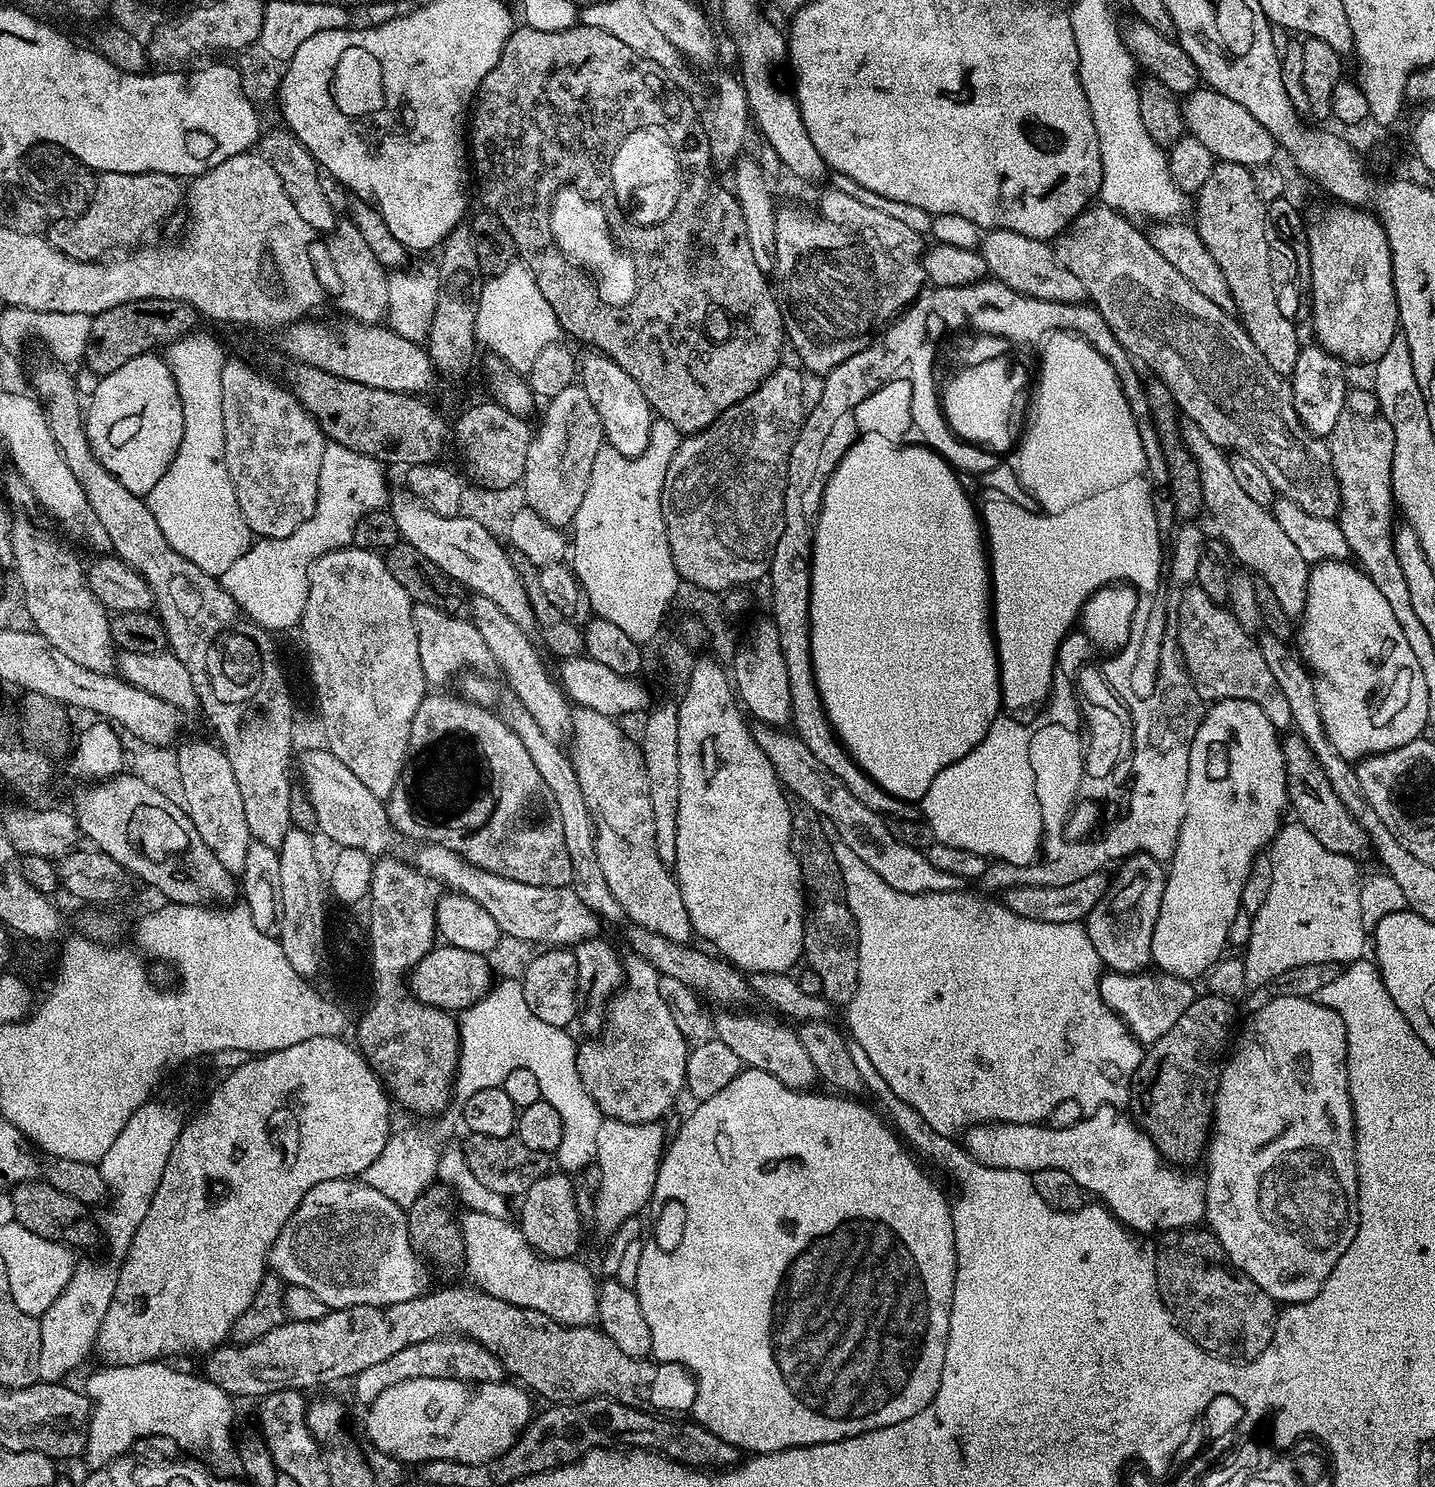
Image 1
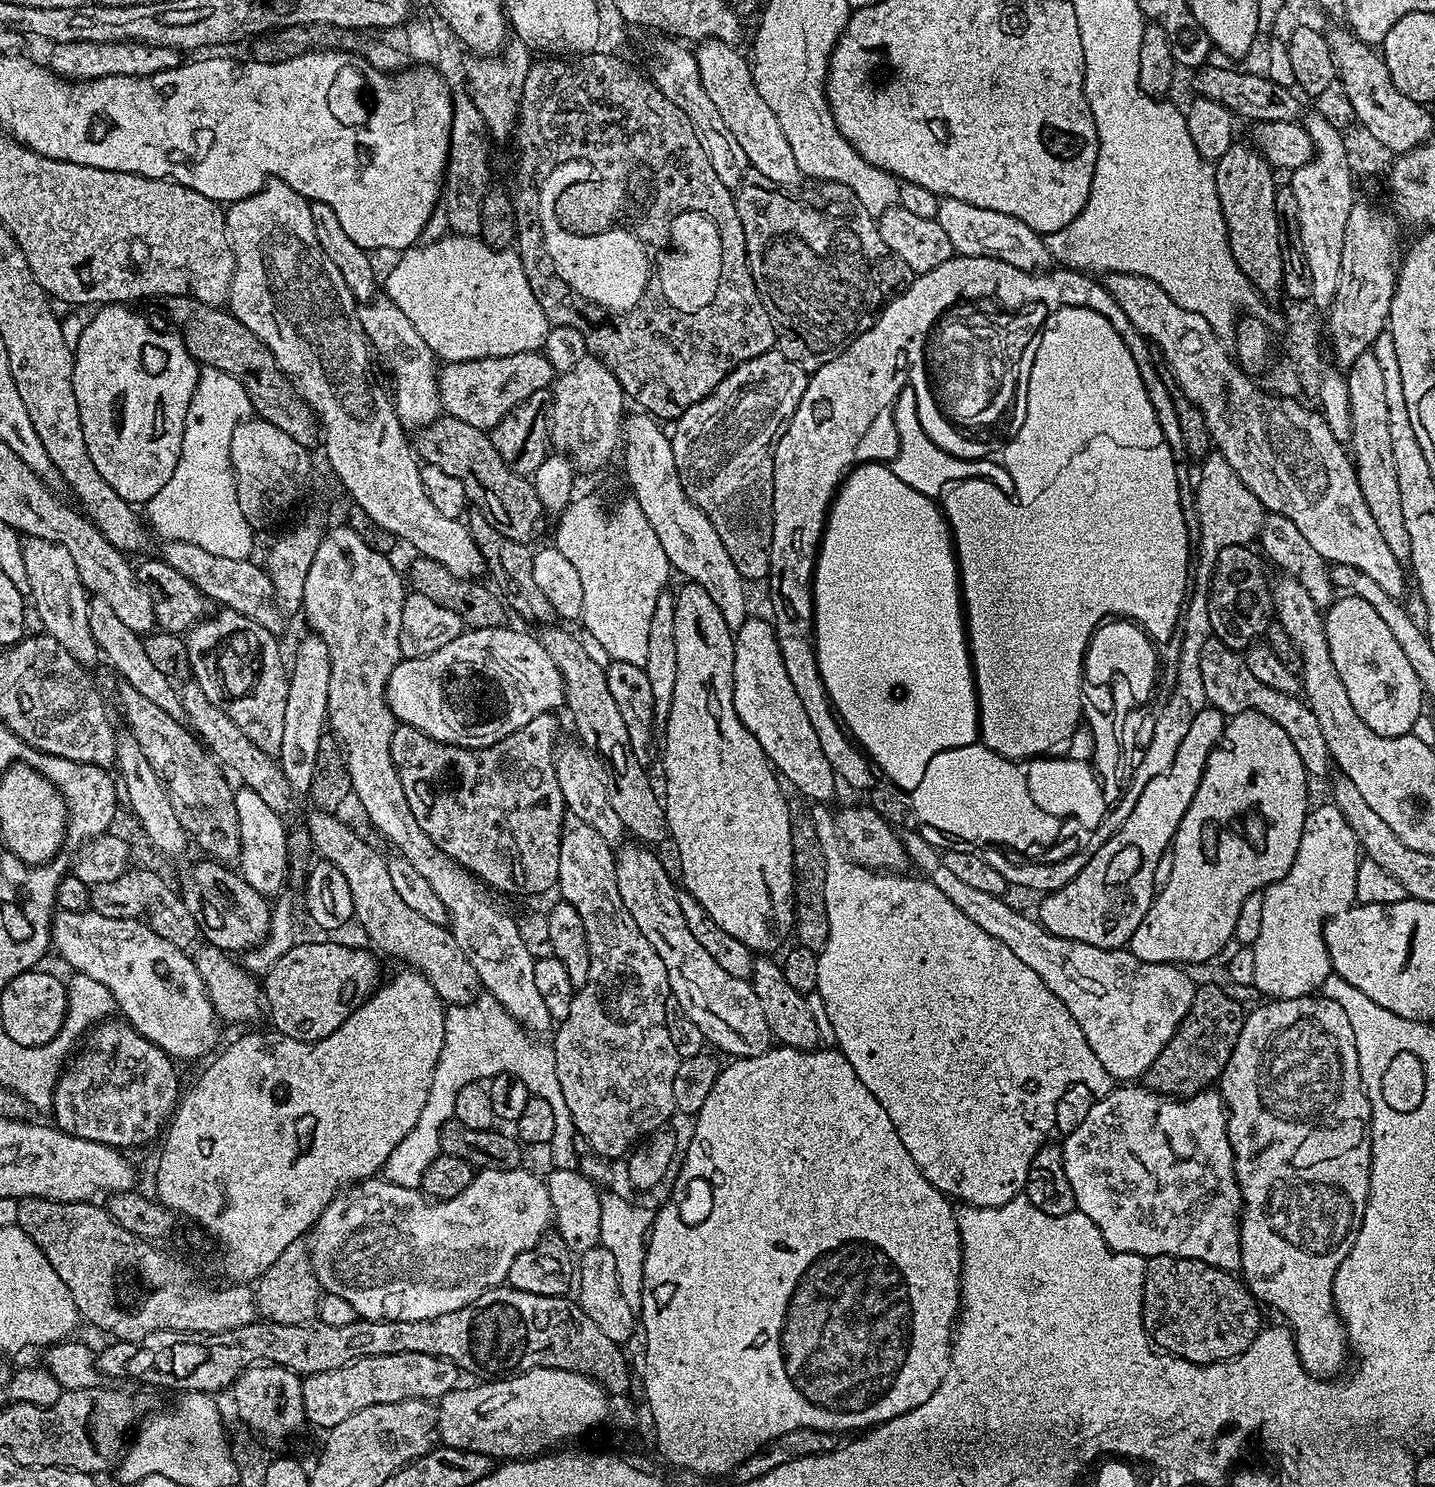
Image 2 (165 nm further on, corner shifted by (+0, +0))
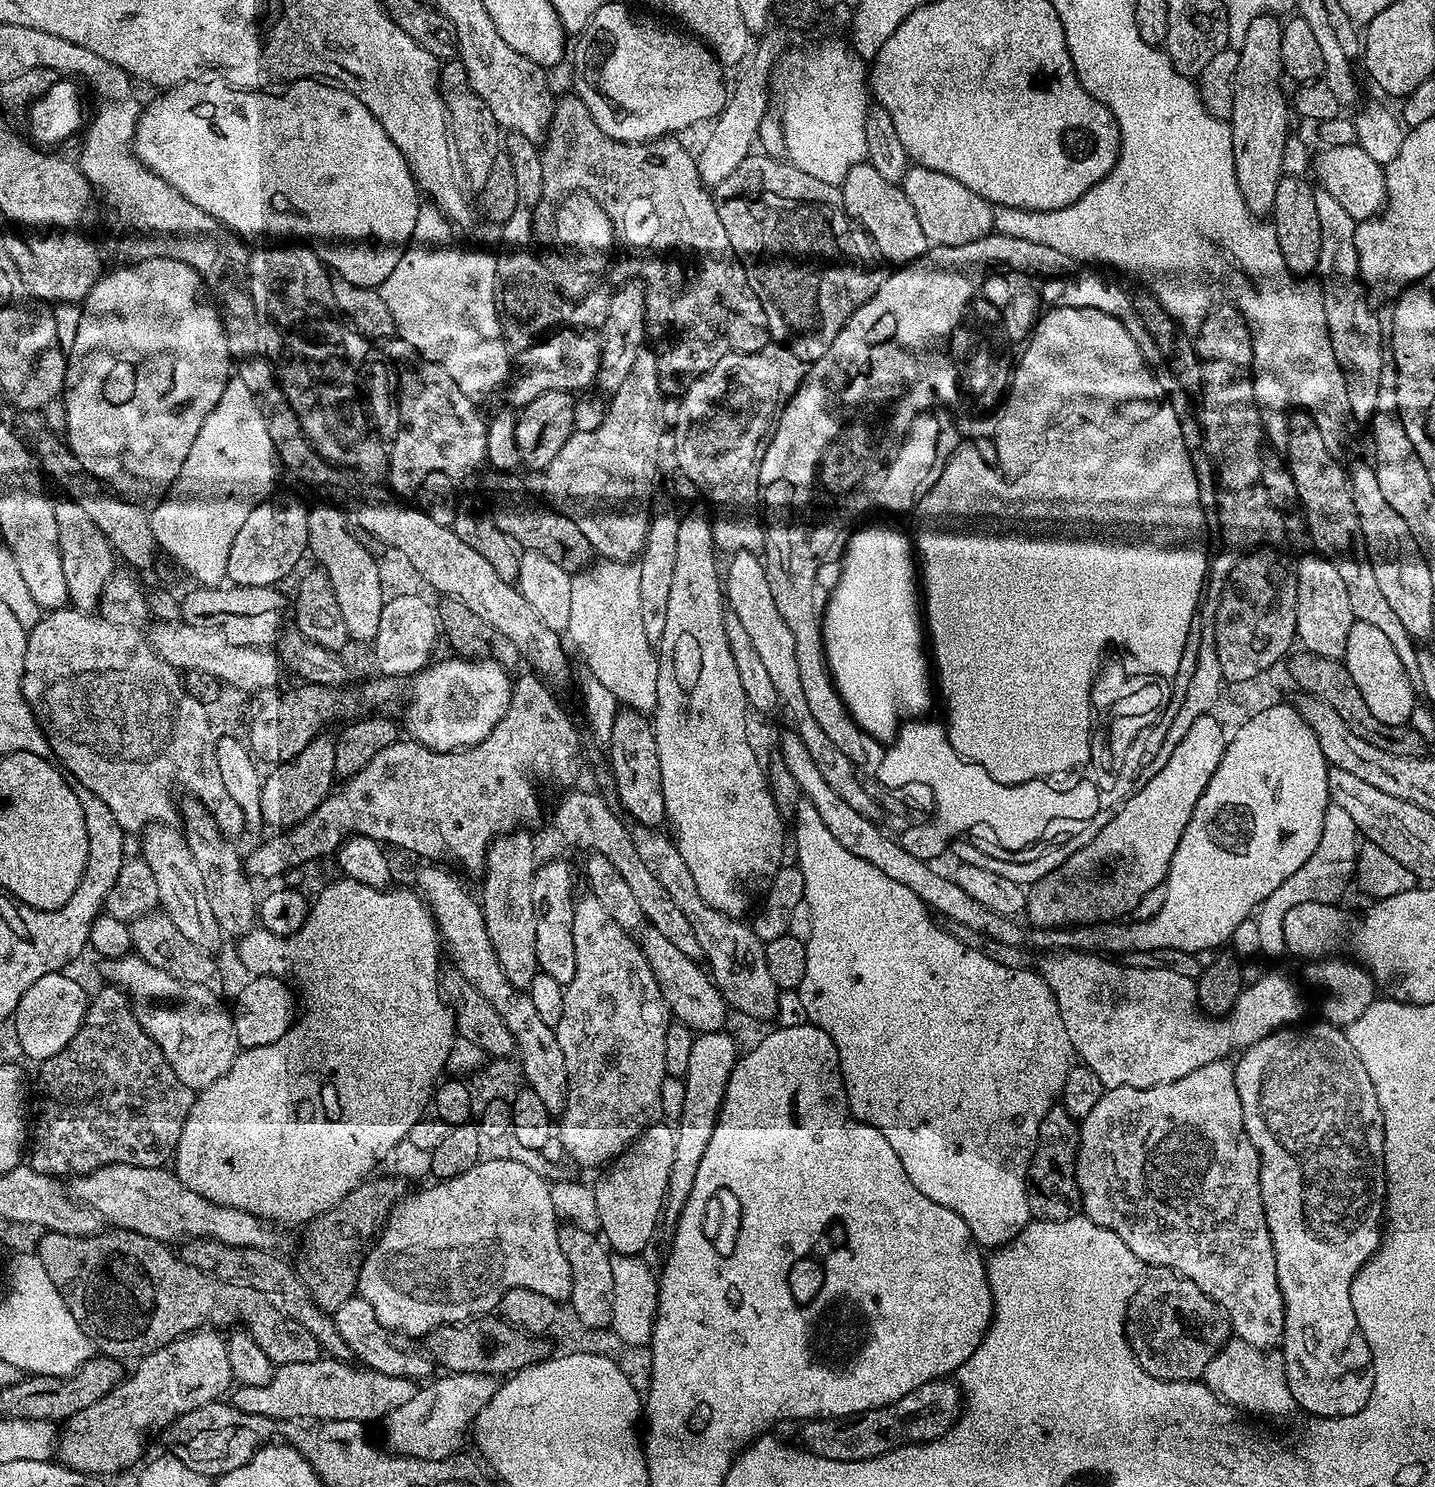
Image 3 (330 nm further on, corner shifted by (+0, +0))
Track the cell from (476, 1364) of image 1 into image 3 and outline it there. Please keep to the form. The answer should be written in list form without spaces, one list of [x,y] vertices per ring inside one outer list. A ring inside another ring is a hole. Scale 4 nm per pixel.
[[[321,1358],[314,1362],[279,1365],[266,1386],[237,1387],[231,1393],[230,1400],[246,1414],[262,1414],[275,1420],[380,1422],[389,1412],[398,1410],[398,1406],[410,1402],[417,1387],[417,1381],[406,1376],[376,1372],[373,1368],[357,1366],[347,1360]]]

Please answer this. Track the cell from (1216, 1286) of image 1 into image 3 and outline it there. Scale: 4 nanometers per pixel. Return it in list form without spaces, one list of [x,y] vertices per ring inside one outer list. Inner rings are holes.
[[[1157,1264],[1144,1269],[1144,1276],[1140,1279],[1138,1290],[1134,1290],[1134,1294],[1130,1298],[1130,1306],[1126,1310],[1124,1332],[1128,1335],[1128,1344],[1131,1346],[1133,1354],[1138,1358],[1142,1370],[1146,1370],[1146,1374],[1150,1374],[1159,1380],[1194,1380],[1203,1377],[1206,1366],[1222,1351],[1224,1345],[1228,1343],[1233,1335],[1232,1325],[1228,1323],[1228,1316],[1220,1309],[1220,1305],[1216,1304],[1206,1294],[1202,1294],[1202,1290],[1198,1290],[1198,1286],[1194,1286],[1194,1282],[1190,1282],[1190,1278],[1181,1276],[1175,1268],[1167,1268]]]

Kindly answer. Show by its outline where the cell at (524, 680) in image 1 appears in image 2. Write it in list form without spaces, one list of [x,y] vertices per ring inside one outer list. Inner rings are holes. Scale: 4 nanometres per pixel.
[[[579,742],[561,743],[556,749],[556,774],[565,809],[571,815],[582,818],[586,826],[598,830],[606,843],[619,845],[625,839],[623,836],[626,836],[626,830],[622,826],[622,818],[618,818],[614,806],[610,806],[609,781],[606,779],[606,768],[600,757]]]

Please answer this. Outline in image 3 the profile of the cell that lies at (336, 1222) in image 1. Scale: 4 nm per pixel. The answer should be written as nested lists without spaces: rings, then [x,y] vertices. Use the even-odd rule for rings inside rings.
[[[481,1159],[466,1174],[458,1174],[449,1180],[433,1183],[433,1188],[424,1188],[421,1192],[405,1195],[404,1199],[388,1214],[378,1239],[364,1254],[364,1261],[360,1263],[360,1273],[356,1279],[356,1291],[370,1306],[374,1306],[374,1314],[378,1314],[378,1322],[382,1326],[392,1329],[393,1332],[402,1332],[405,1336],[413,1338],[427,1337],[429,1332],[441,1328],[444,1324],[461,1324],[478,1316],[487,1316],[499,1305],[500,1300],[508,1293],[509,1288],[526,1288],[538,1290],[546,1294],[551,1300],[564,1302],[572,1295],[572,1275],[570,1262],[566,1254],[562,1254],[562,1246],[558,1246],[558,1234],[561,1225],[555,1212],[554,1203],[551,1202],[550,1184],[543,1175],[539,1176],[528,1164],[520,1160],[488,1160]]]

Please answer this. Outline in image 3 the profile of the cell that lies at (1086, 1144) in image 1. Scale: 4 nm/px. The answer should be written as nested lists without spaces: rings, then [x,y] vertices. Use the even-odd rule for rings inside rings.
[[[1215,1060],[1210,1066],[1202,1066],[1194,1070],[1194,1074],[1186,1074],[1186,1078],[1178,1078],[1174,1082],[1166,1082],[1149,1088],[1135,1088],[1134,1086],[1122,1086],[1110,1088],[1104,1091],[1102,1098],[1086,1118],[1079,1121],[1080,1125],[1080,1149],[1076,1159],[1076,1177],[1078,1178],[1078,1190],[1080,1191],[1080,1203],[1083,1215],[1098,1222],[1098,1226],[1106,1226],[1106,1230],[1114,1230],[1139,1260],[1145,1265],[1166,1266],[1175,1268],[1181,1276],[1190,1278],[1202,1294],[1209,1296],[1220,1309],[1228,1316],[1228,1323],[1232,1325],[1232,1331],[1237,1337],[1255,1348],[1272,1350],[1281,1343],[1284,1334],[1284,1303],[1282,1302],[1282,1290],[1278,1286],[1278,1274],[1274,1266],[1274,1246],[1270,1238],[1270,1230],[1266,1226],[1266,1214],[1262,1206],[1262,1194],[1260,1193],[1260,1159],[1258,1150],[1250,1142],[1250,1138],[1244,1129],[1242,1118],[1242,1102],[1238,1098],[1236,1089],[1236,1069],[1228,1060]]]

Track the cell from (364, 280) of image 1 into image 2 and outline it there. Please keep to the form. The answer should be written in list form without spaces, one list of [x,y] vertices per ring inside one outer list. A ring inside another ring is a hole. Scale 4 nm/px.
[[[380,294],[371,302],[361,303],[358,311],[371,351],[375,355],[377,352],[388,363],[388,372],[392,375],[390,392],[394,397],[400,425],[406,430],[419,430],[427,424],[433,424],[442,414],[442,409],[440,391],[436,385],[438,360],[433,356],[430,346],[422,342],[422,334],[414,330],[410,318],[406,318],[406,314],[402,314],[402,310],[398,310],[398,306],[394,306],[387,295]]]

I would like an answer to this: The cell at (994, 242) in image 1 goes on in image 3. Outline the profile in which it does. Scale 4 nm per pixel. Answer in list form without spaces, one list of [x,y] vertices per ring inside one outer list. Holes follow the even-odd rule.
[[[909,167],[904,175],[902,187],[906,198],[910,198],[910,206],[914,206],[914,212],[918,214],[918,222],[926,233],[929,245],[966,246],[966,242],[974,242],[993,231],[993,205],[974,194],[974,190],[962,186],[962,182],[938,170]]]

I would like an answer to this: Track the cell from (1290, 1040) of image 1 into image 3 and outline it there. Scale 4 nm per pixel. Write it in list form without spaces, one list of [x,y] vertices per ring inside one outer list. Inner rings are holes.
[[[1300,1022],[1295,1026],[1280,1028],[1271,1032],[1266,1038],[1254,1042],[1239,1053],[1235,1061],[1236,1089],[1242,1102],[1242,1118],[1244,1129],[1258,1150],[1260,1159],[1260,1193],[1262,1206],[1266,1214],[1266,1226],[1270,1230],[1270,1238],[1274,1246],[1274,1266],[1278,1274],[1278,1286],[1282,1290],[1284,1303],[1284,1334],[1282,1351],[1286,1362],[1286,1378],[1290,1386],[1290,1394],[1294,1398],[1297,1409],[1305,1408],[1309,1417],[1317,1416],[1349,1416],[1358,1414],[1366,1406],[1370,1394],[1374,1390],[1374,1366],[1372,1365],[1372,1347],[1366,1342],[1362,1330],[1358,1326],[1358,1318],[1354,1314],[1352,1301],[1352,1283],[1362,1270],[1362,1266],[1378,1250],[1382,1239],[1382,1225],[1386,1219],[1384,1214],[1384,1119],[1378,1106],[1378,1094],[1374,1090],[1374,1082],[1370,1082],[1370,1074],[1366,1074],[1366,1066],[1354,1054],[1348,1041],[1347,1031],[1343,1027],[1327,1022]]]

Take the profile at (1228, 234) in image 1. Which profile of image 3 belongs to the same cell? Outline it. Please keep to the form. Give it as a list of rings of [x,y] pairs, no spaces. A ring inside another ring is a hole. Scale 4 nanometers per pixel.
[[[1275,15],[1254,18],[1246,33],[1246,40],[1238,51],[1238,70],[1232,79],[1234,110],[1230,121],[1234,142],[1234,174],[1246,206],[1253,216],[1264,218],[1272,211],[1274,193],[1278,190],[1280,177],[1284,175],[1282,149],[1290,135],[1290,104],[1280,85],[1284,76],[1281,21]]]

